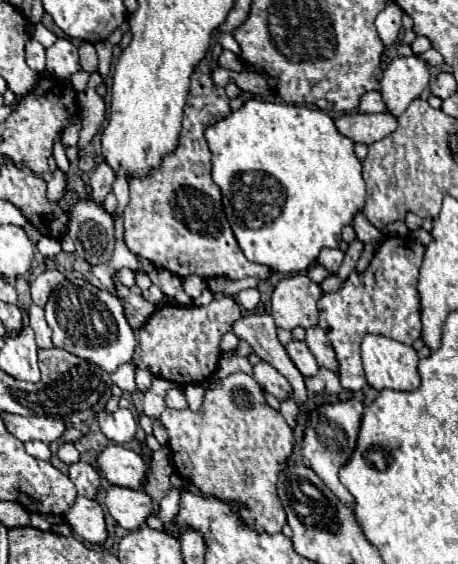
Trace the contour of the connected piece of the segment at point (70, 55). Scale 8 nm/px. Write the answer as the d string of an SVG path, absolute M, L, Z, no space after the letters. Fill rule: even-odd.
M58 38L50 48L46 48L46 60L46 70L62 80L70 80L70 76L80 70L78 48L66 38Z

